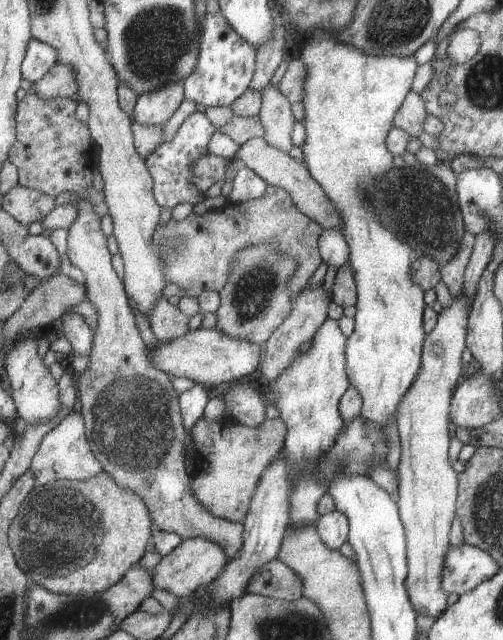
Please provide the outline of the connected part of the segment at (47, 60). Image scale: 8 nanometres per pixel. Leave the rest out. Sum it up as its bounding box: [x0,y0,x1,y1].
[22,39,59,84]

